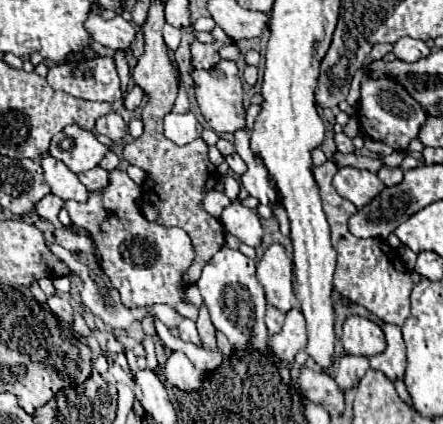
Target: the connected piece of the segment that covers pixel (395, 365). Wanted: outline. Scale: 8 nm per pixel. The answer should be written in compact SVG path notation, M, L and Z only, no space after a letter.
M385 323L383 333L387 337L387 349L369 359L371 369L383 371L391 381L401 379L405 373L405 343L401 337L401 327Z

